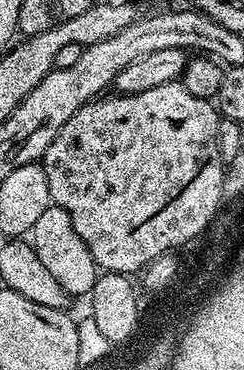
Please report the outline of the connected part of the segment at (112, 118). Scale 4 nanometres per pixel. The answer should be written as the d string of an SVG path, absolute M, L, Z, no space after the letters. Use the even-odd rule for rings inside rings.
M180 81L168 85L156 85L152 89L144 89L144 93L136 93L135 95L114 93L111 96L111 99L106 99L107 97L92 99L89 103L84 104L79 111L72 113L68 125L64 125L64 129L60 129L60 133L56 133L56 141L52 141L52 145L48 145L40 162L48 177L48 193L51 204L64 209L64 213L68 213L68 217L72 217L72 226L76 228L76 233L80 233L84 245L88 245L88 253L92 253L99 268L103 272L116 271L119 275L133 276L134 271L141 272L150 266L153 259L159 259L160 256L167 253L177 252L177 247L192 242L199 234L198 239L207 230L214 215L223 206L222 182L226 172L218 148L218 120L220 116L211 100L192 97L192 93L188 93L188 89L184 89L184 85Z

